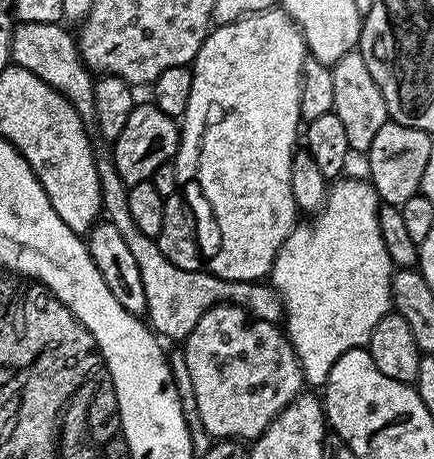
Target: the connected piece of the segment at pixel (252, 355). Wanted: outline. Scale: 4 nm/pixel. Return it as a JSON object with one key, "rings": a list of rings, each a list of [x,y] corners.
{"rings":[[[225,303],[208,309],[196,329],[184,341],[188,372],[195,390],[196,408],[203,427],[214,441],[253,441],[259,439],[293,399],[304,391],[302,366],[281,326],[251,319],[243,307]]]}

